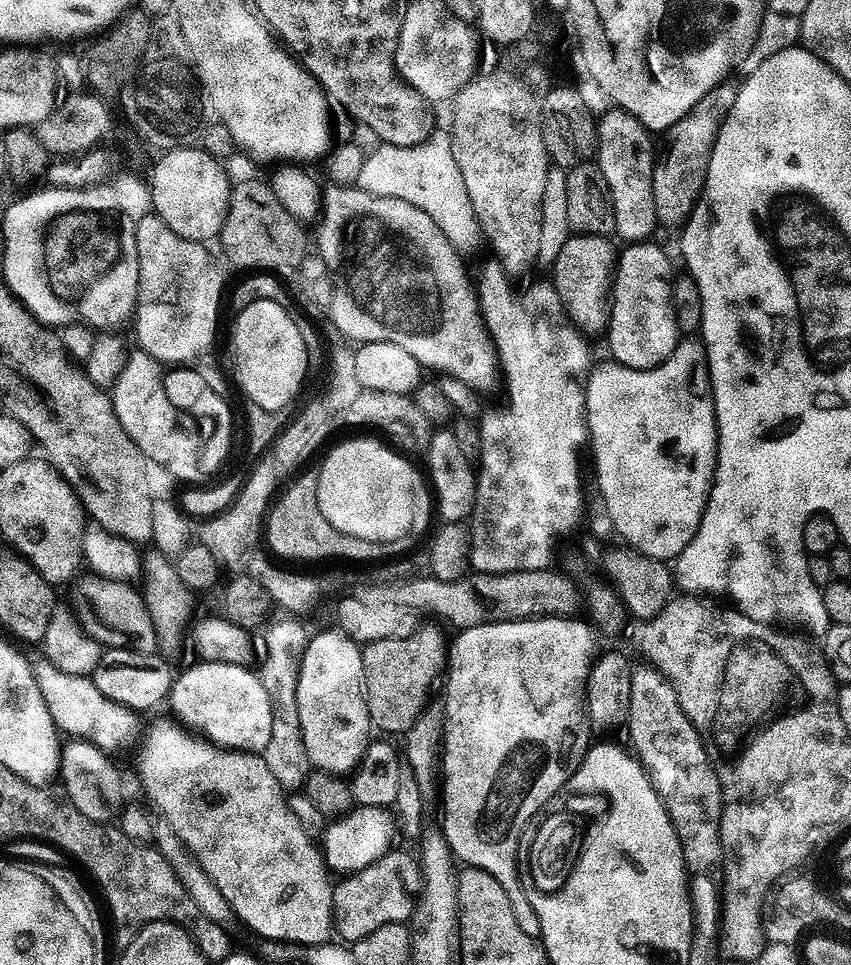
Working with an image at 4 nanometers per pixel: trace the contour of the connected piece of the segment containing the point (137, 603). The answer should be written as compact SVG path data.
M97 574L89 575L81 575L75 581L76 588L80 591L80 625L84 627L86 634L90 634L104 645L105 649L129 648L142 654L155 653L157 647L154 622L150 622L143 595L137 589L135 592L127 580L112 580L110 577Z

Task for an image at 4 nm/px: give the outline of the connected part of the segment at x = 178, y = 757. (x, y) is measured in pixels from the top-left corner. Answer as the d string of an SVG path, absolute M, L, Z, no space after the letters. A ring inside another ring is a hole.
M175 719L156 720L140 744L140 775L143 795L152 799L159 815L178 834L184 847L200 864L200 869L222 890L230 902L232 915L264 940L293 946L327 944L333 939L330 869L319 847L298 826L298 818L288 805L288 796L266 767L263 755L219 748L211 740L181 726Z

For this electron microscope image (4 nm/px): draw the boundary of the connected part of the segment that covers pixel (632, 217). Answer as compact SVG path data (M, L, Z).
M618 106L609 107L609 112L599 117L596 125L595 163L606 178L608 193L612 199L615 235L628 244L647 241L652 231L658 228L655 216L654 186L652 179L658 165L658 156L652 153L653 133L628 112Z

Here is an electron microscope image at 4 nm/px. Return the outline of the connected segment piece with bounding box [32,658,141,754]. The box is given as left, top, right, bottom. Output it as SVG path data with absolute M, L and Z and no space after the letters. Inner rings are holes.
M37 659L32 664L32 673L38 682L38 690L42 690L42 698L46 702L46 710L50 710L50 718L54 718L57 729L65 737L87 740L103 752L116 754L131 742L140 726L141 717L133 710L106 698L98 686L94 686L91 676L65 674L46 659Z

